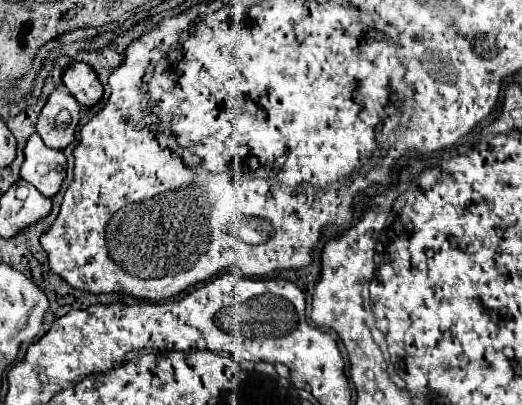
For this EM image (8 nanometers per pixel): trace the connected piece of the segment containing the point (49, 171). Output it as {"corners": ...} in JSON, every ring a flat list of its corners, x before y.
{"corners":[[35,132,29,136,25,146,25,162,21,166,21,178,33,184,43,196,51,198,65,178,67,160,61,150,45,146,41,136]]}

